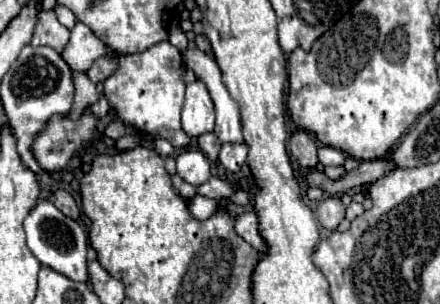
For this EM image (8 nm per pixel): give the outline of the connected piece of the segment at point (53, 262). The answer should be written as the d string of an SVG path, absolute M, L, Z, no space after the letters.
M40 201L32 209L32 213L28 213L24 229L26 229L26 237L28 237L28 247L42 265L52 267L54 271L66 275L72 281L88 281L86 233L74 219L64 217L50 201Z

